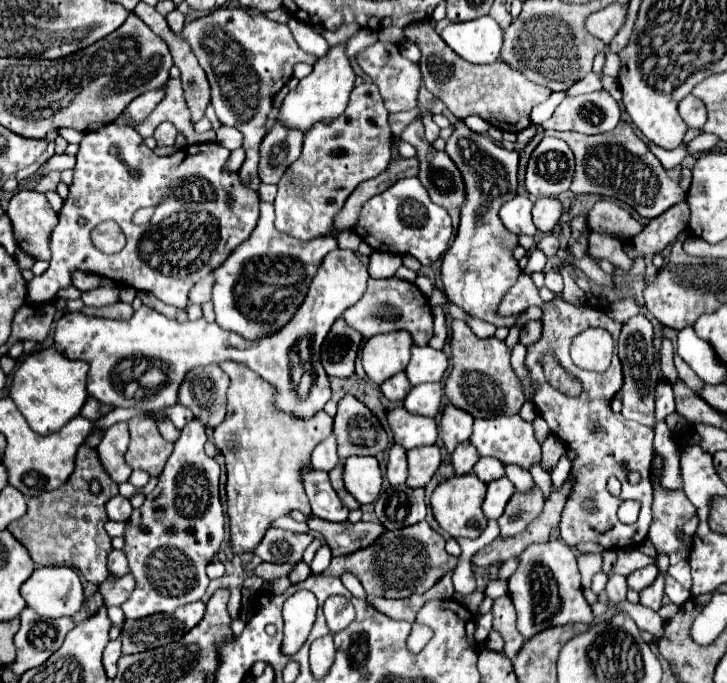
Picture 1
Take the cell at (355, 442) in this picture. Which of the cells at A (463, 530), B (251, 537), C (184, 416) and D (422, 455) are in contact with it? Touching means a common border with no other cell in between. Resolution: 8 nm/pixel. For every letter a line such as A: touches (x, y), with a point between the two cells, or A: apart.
A: apart
B: touches (332, 425)
C: apart
D: apart

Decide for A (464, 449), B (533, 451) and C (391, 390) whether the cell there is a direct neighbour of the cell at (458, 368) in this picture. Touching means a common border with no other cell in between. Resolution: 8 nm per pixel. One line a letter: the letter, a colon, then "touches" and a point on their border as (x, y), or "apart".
A: apart
B: touches (497, 416)
C: apart

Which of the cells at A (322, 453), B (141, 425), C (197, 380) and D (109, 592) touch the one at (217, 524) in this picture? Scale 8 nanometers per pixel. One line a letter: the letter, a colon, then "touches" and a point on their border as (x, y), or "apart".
A: apart
B: touches (166, 460)
C: touches (202, 423)
D: touches (133, 587)

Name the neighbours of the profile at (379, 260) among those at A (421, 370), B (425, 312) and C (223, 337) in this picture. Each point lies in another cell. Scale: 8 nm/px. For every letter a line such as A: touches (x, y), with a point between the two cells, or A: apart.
A: apart
B: touches (381, 278)
C: touches (367, 269)

